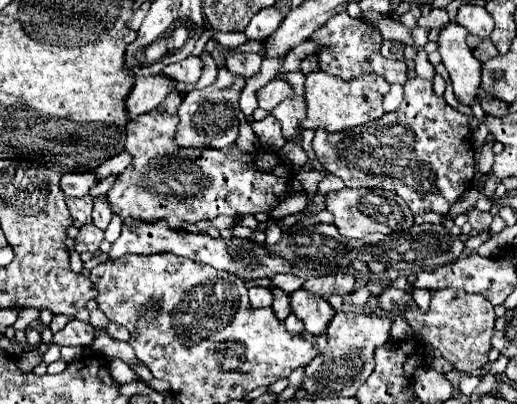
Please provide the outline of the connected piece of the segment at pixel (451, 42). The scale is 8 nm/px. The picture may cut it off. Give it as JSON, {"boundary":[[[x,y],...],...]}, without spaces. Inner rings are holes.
{"boundary":[[[449,22],[439,30],[437,52],[441,54],[443,66],[447,68],[453,92],[459,102],[471,106],[477,98],[477,88],[481,84],[481,64],[473,58],[471,50],[465,44],[467,32],[457,22]]]}

